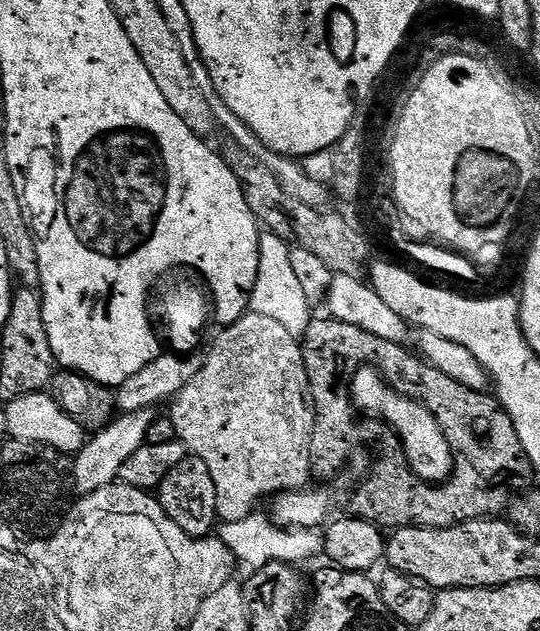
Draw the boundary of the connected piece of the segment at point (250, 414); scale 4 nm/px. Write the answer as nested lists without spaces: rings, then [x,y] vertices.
[[[250,310],[221,331],[210,353],[205,353],[200,370],[169,405],[168,415],[172,426],[176,426],[178,439],[163,442],[161,446],[143,444],[132,458],[128,458],[128,462],[124,462],[124,466],[120,466],[118,480],[133,488],[154,490],[181,460],[186,459],[188,453],[199,456],[212,473],[212,482],[216,482],[218,519],[227,524],[248,518],[265,496],[273,498],[283,492],[296,492],[311,483],[314,402],[310,398],[308,370],[304,366],[299,337],[290,334],[275,318]]]

